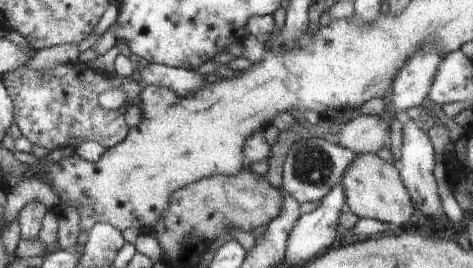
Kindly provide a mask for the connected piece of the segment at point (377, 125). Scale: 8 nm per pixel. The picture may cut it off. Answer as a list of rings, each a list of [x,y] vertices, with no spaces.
[[[358,115],[338,132],[338,145],[357,155],[376,153],[388,146],[390,123],[380,115]]]

